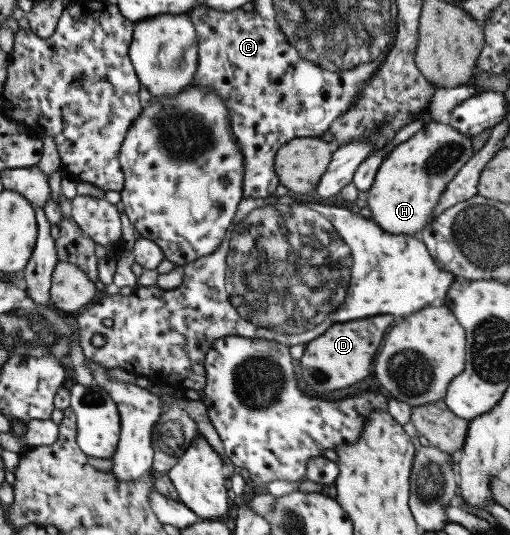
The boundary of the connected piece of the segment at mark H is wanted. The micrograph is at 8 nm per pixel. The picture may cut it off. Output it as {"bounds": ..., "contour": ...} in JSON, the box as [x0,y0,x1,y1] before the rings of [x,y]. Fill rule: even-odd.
{"bounds":[366,122,473,236],"contour":[[[446,122],[425,123],[420,130],[417,130],[410,138],[397,144],[379,164],[375,172],[372,185],[367,193],[366,207],[372,213],[371,220],[382,230],[390,234],[407,234],[418,236],[418,232],[432,220],[431,212],[437,203],[439,196],[446,190],[448,182],[459,171],[473,154],[470,146],[470,139],[465,134],[460,134]]]}

